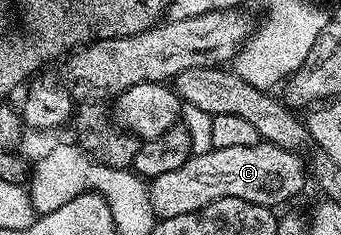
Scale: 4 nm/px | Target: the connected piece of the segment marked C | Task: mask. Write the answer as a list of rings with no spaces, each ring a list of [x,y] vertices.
[[[264,141],[257,145],[237,145],[234,149],[213,149],[209,153],[192,155],[181,169],[172,169],[150,180],[151,204],[159,219],[193,213],[225,197],[237,197],[241,201],[253,201],[253,205],[279,209],[282,203],[301,194],[303,185],[308,182],[308,164],[302,157],[298,151],[287,151]]]

